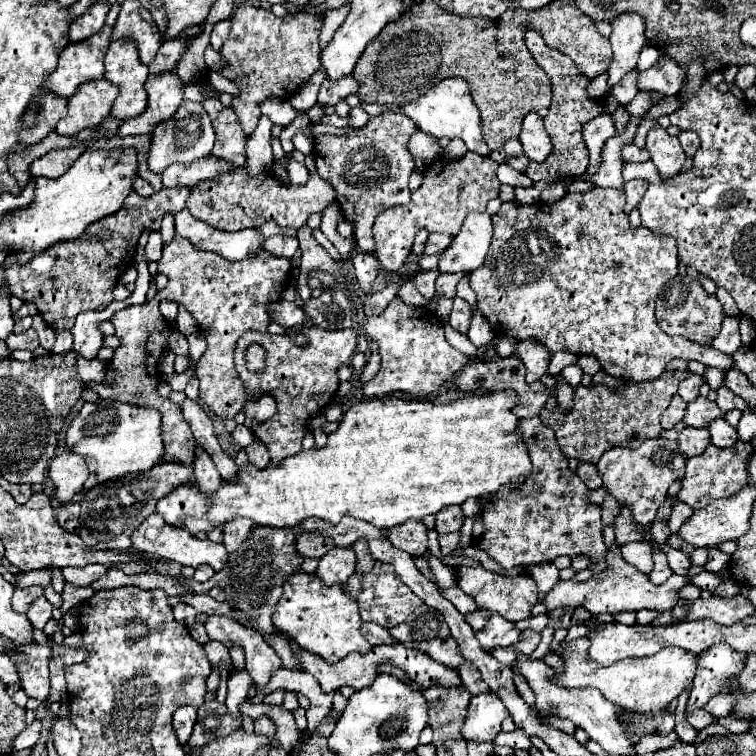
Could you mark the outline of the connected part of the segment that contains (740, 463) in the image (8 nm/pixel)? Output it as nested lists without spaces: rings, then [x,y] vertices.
[[[740,441],[734,447],[726,447],[726,449],[720,449],[716,445],[708,445],[700,457],[688,459],[678,499],[692,505],[694,509],[700,509],[716,499],[736,495],[740,489],[746,487],[746,477],[748,477],[746,465],[748,465],[748,455],[752,451],[754,449],[750,443],[740,443]]]

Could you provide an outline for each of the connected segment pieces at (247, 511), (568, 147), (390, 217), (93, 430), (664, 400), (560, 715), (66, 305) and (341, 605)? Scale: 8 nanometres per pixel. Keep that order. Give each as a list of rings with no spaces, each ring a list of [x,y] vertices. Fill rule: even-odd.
[[[512,389],[488,395],[468,395],[450,403],[398,397],[368,399],[352,405],[344,413],[338,429],[328,435],[326,447],[300,451],[276,465],[270,463],[266,469],[246,463],[238,469],[234,481],[222,481],[212,495],[202,493],[198,485],[180,485],[158,499],[156,513],[162,515],[168,525],[184,527],[192,535],[200,531],[208,533],[236,517],[248,517],[256,525],[278,529],[296,529],[306,519],[320,519],[336,525],[346,515],[368,521],[380,529],[396,527],[408,519],[420,521],[446,505],[462,505],[468,497],[484,497],[496,493],[502,485],[518,485],[518,477],[532,471],[526,447],[516,435],[518,417],[512,415],[516,401],[516,391]]]
[[[528,27],[524,31],[526,35],[526,47],[528,51],[532,53],[532,57],[540,63],[540,67],[550,75],[550,81],[552,81],[552,105],[548,109],[548,115],[544,117],[544,125],[546,125],[546,131],[552,139],[552,145],[554,145],[554,151],[552,155],[548,155],[546,161],[542,163],[536,163],[536,161],[530,161],[528,169],[526,169],[526,175],[536,183],[536,181],[548,181],[548,179],[556,179],[556,177],[576,177],[576,175],[582,175],[588,167],[588,149],[582,141],[582,125],[588,123],[590,119],[594,119],[598,113],[600,113],[600,103],[590,99],[586,95],[586,85],[588,85],[588,79],[584,79],[582,75],[578,75],[576,64],[567,55],[562,55],[558,51],[552,51],[544,39],[532,29]]]
[[[466,153],[462,159],[436,159],[424,173],[422,185],[412,193],[412,201],[404,207],[388,207],[376,217],[374,241],[376,257],[388,273],[398,273],[410,251],[416,231],[428,229],[438,233],[456,235],[468,213],[486,211],[486,203],[498,197],[500,181],[496,179],[498,165],[490,157]]]
[[[100,399],[96,403],[86,401],[66,431],[66,447],[86,459],[90,477],[84,483],[84,491],[128,473],[148,471],[160,461],[164,453],[160,437],[160,413],[148,407],[134,407],[122,401]]]
[[[664,371],[658,379],[634,383],[622,379],[620,387],[574,387],[574,407],[572,411],[562,411],[560,405],[554,409],[542,409],[540,419],[554,429],[562,453],[570,459],[576,457],[586,463],[598,463],[604,451],[612,447],[636,449],[646,439],[658,439],[662,433],[660,417],[668,407],[672,395],[678,391],[682,377],[688,371]]]
[[[518,655],[514,665],[518,671],[526,677],[530,689],[536,697],[536,709],[540,713],[546,713],[554,719],[568,719],[576,727],[584,729],[592,741],[596,741],[606,753],[610,755],[634,755],[634,741],[626,727],[618,721],[618,711],[614,703],[608,703],[604,695],[596,689],[566,689],[566,687],[554,687],[554,683],[548,683],[548,665],[544,661],[532,661],[528,655]]]
[[[172,187],[150,197],[130,193],[124,201],[124,207],[116,211],[116,215],[100,219],[100,223],[88,227],[80,239],[72,239],[72,243],[60,243],[24,267],[20,267],[14,259],[6,259],[2,267],[10,295],[34,303],[38,307],[38,315],[52,329],[72,329],[78,313],[88,309],[104,309],[112,301],[112,289],[116,281],[132,265],[140,233],[144,229],[160,229],[164,213],[178,213],[184,209],[190,191],[190,187]]]
[[[296,571],[284,581],[284,595],[280,597],[272,617],[274,627],[292,635],[302,649],[320,655],[326,663],[338,663],[354,651],[360,655],[372,651],[372,645],[360,633],[362,619],[356,599],[352,599],[342,585],[324,587],[318,581],[320,579],[316,579],[316,575],[308,575],[304,571]]]

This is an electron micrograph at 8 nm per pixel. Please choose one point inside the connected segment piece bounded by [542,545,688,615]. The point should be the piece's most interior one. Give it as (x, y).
(620, 587)

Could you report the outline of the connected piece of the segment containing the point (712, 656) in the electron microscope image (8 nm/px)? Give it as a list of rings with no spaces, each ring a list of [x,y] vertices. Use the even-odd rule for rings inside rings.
[[[716,645],[700,653],[686,711],[692,713],[704,707],[712,699],[712,695],[720,693],[720,689],[726,689],[728,679],[736,677],[742,669],[744,655],[732,651],[728,645]]]

